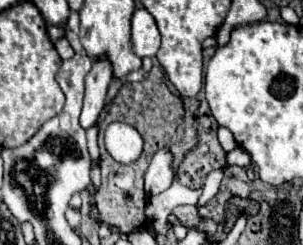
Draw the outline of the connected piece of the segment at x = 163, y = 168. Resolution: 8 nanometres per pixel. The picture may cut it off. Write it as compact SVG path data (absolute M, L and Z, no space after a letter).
M160 149L144 175L144 189L148 195L158 195L166 191L174 181L174 167L172 167L172 153L170 149Z

